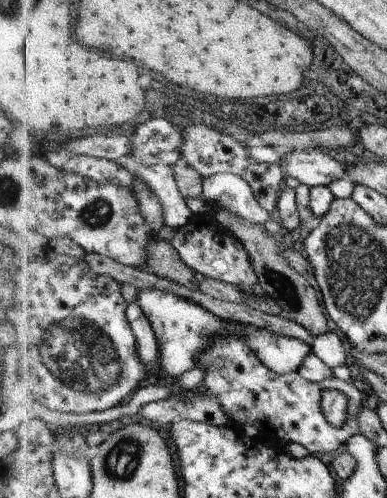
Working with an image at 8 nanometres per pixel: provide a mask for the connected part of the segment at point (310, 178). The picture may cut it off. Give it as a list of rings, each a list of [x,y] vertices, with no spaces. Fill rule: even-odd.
[[[295,150],[283,154],[278,163],[285,175],[297,178],[301,184],[311,189],[328,187],[331,182],[337,182],[346,176],[345,166],[321,150]]]

